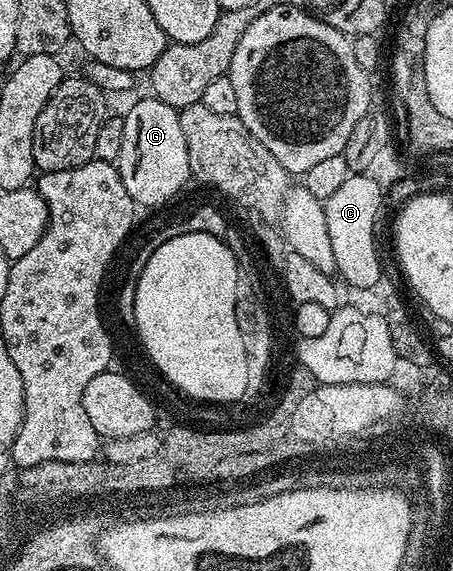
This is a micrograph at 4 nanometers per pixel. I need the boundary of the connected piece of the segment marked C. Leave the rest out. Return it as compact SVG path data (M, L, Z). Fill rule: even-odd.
M352 174L332 198L324 201L328 238L332 238L332 258L336 258L337 275L354 288L370 288L382 276L382 260L374 241L374 227L382 208L384 189L365 174Z

